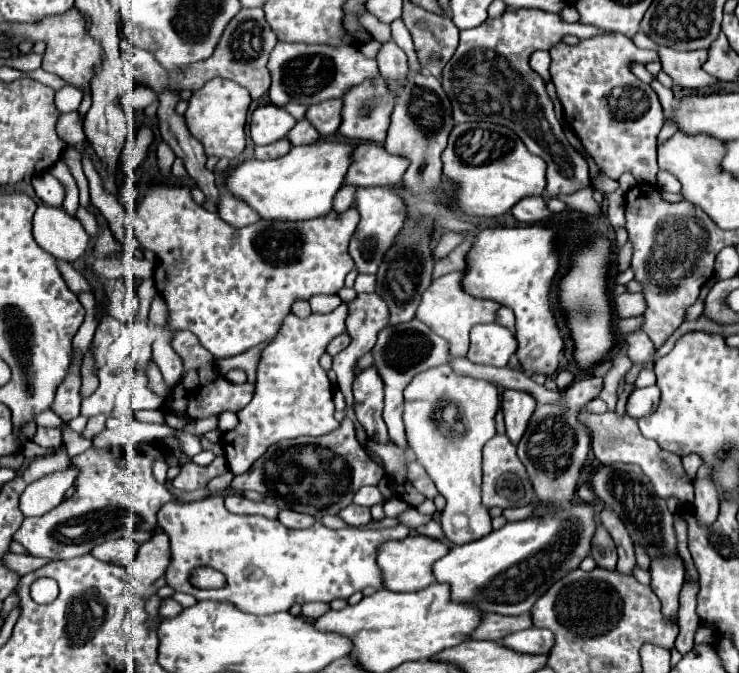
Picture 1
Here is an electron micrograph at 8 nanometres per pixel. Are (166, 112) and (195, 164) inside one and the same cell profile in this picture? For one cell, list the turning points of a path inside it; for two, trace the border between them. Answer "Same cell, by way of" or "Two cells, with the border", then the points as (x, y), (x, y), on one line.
Same cell, by way of (183, 138)

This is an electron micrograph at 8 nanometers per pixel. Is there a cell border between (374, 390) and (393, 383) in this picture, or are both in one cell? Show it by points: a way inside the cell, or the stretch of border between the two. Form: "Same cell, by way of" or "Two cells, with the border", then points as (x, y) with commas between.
Two cells, with the border (372, 367), (376, 368), (378, 374), (380, 375), (380, 378), (383, 380), (384, 383), (385, 398), (383, 419), (389, 432), (390, 440)

